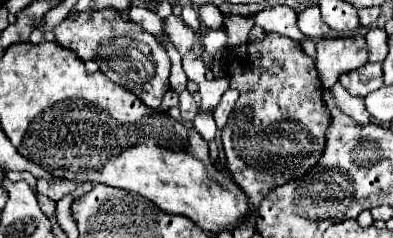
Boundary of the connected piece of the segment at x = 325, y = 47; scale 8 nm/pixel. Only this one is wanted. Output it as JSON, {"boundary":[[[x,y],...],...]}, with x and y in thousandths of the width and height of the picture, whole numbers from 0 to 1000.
{"boundary":[[[921,151],[814,168],[804,185],[804,294],[819,370],[845,370],[880,303],[911,294],[936,261],[936,202]]]}

